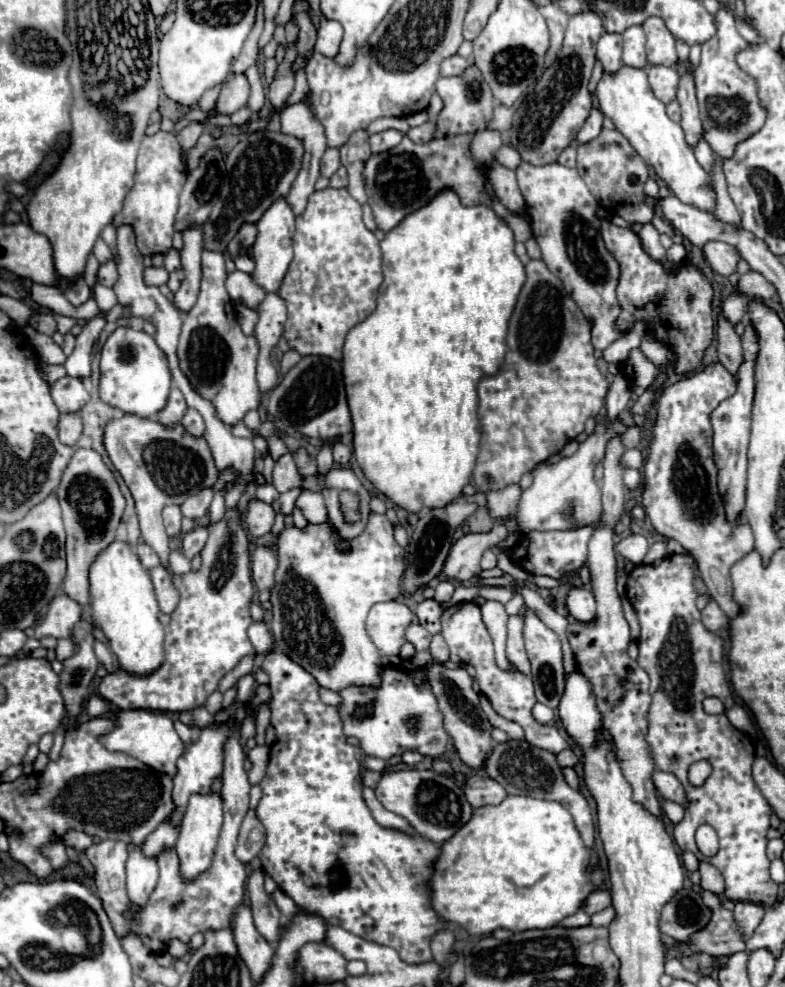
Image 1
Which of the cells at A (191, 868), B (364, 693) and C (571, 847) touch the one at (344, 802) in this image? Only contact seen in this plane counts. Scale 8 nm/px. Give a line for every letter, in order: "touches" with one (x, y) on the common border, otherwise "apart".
A: apart
B: touches (341, 722)
C: touches (429, 889)

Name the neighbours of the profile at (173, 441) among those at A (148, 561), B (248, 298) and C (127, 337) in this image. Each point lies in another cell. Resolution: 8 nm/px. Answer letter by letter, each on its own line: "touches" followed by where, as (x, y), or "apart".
A: touches (153, 549)
B: apart
C: touches (139, 415)

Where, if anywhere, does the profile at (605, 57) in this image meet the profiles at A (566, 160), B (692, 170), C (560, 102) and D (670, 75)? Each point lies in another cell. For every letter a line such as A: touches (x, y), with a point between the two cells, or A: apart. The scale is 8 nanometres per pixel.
A: apart
B: touches (615, 72)
C: touches (596, 46)
D: apart

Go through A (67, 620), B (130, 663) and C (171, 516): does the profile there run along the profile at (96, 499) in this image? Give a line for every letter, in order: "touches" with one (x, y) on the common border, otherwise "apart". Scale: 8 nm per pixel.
A: touches (73, 598)
B: touches (90, 567)
C: apart

